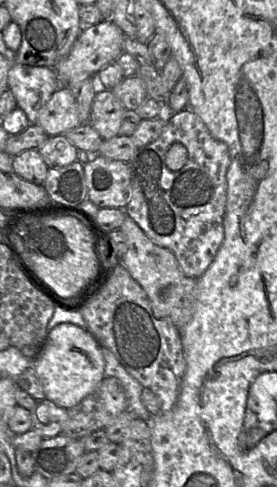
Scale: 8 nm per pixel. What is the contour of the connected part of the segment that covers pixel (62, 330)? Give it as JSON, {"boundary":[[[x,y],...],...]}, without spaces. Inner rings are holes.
{"boundary":[[[60,323],[47,333],[45,343],[33,361],[46,400],[69,409],[89,396],[105,378],[102,347],[87,330],[71,323]]]}

